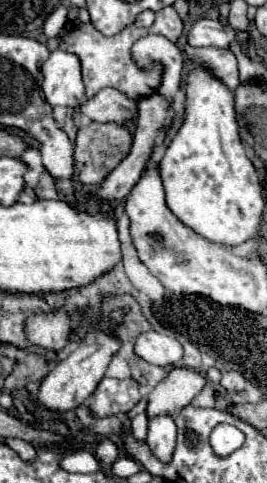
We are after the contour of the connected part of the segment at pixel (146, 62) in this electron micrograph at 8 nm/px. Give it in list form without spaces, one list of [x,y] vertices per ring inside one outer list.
[[[145,35],[131,47],[131,57],[139,69],[151,69],[155,63],[161,63],[161,85],[157,93],[161,93],[169,103],[173,103],[175,93],[181,85],[181,69],[183,69],[183,53],[181,49],[165,39],[163,35]]]

